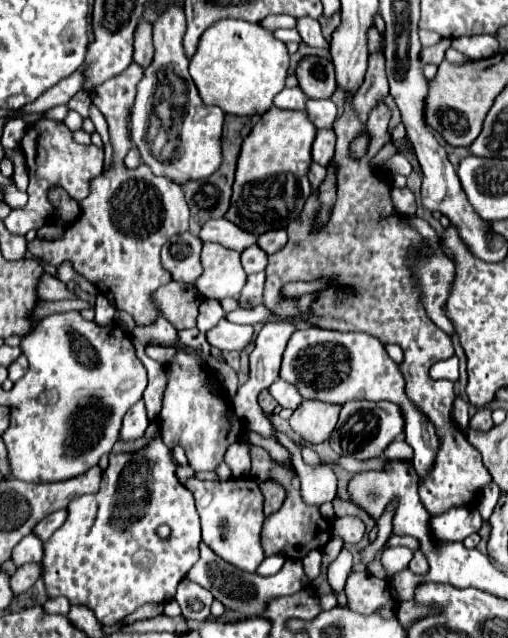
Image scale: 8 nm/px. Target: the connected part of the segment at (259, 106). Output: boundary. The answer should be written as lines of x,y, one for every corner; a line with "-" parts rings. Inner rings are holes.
225,18
215,22
199,38
189,74
205,104
219,106
227,114
253,116
271,108
275,94
285,88
289,52
281,40
259,24

